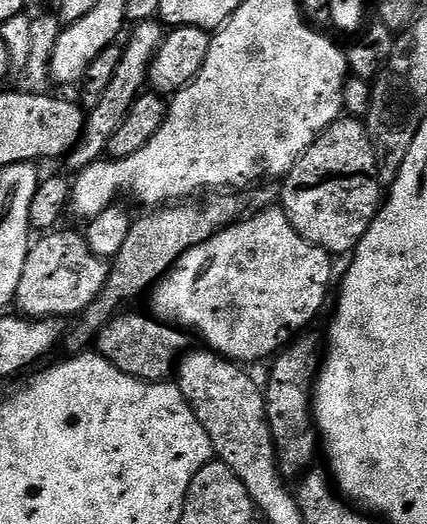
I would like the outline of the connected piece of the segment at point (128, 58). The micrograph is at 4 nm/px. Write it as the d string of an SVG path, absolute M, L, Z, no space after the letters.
M157 20L140 22L133 30L128 44L125 44L122 49L118 71L115 72L110 87L107 88L103 100L99 100L99 104L95 104L95 108L88 111L81 138L67 155L67 163L69 162L73 172L83 171L106 157L111 136L115 136L119 124L127 120L127 112L131 112L131 104L135 104L138 95L144 91L148 83L149 65L164 41L165 30L162 23Z

